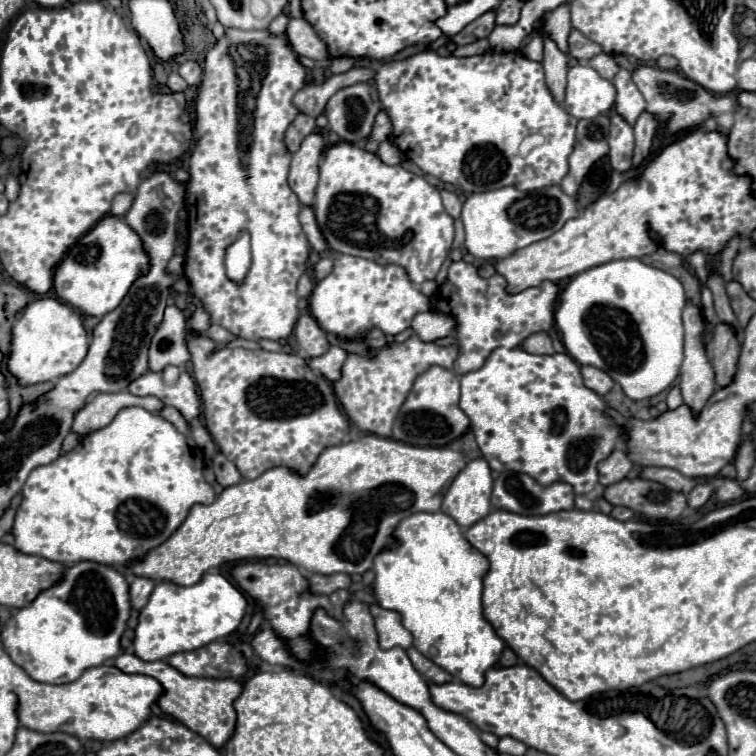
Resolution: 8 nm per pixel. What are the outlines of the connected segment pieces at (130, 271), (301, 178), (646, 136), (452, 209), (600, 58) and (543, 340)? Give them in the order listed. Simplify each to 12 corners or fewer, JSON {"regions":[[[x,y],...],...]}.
{"regions":[[[105,216],[67,252],[53,286],[85,316],[121,304],[149,272],[123,218]],[[309,134],[293,154],[289,186],[311,206],[325,138]],[[643,112],[635,122],[633,164],[641,164],[651,150],[657,118]],[[441,190],[449,216],[459,218],[461,202],[457,194]],[[597,54],[587,62],[597,74],[613,80],[619,64],[611,54]],[[535,332],[521,348],[531,354],[555,352],[547,332]]]}

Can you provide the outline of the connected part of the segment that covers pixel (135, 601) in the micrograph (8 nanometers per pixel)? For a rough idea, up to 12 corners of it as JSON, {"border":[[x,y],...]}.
{"border":[[135,576],[129,586],[131,604],[141,610],[155,588],[151,578]]}

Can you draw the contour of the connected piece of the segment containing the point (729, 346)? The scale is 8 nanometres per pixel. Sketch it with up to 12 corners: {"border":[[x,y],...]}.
{"border":[[727,324],[709,342],[715,382],[735,380],[741,342]]}

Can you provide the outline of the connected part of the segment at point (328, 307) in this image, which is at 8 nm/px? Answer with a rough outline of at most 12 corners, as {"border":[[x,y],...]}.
{"border":[[335,254],[309,310],[361,340],[407,330],[429,298],[403,266]]}

